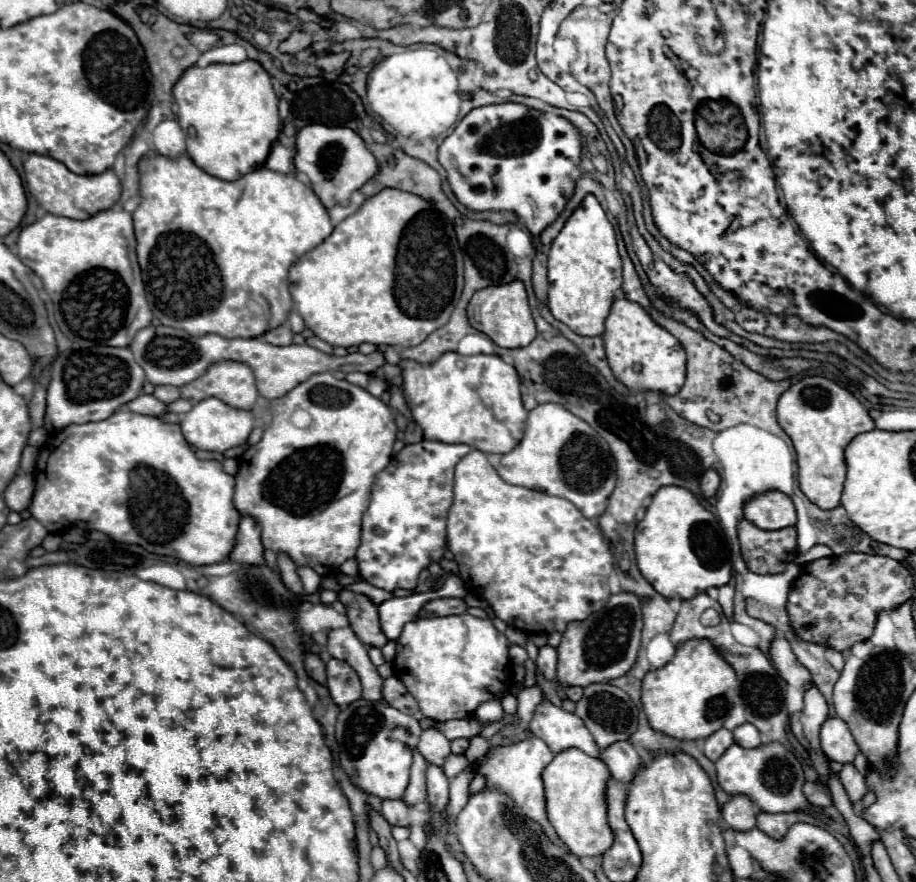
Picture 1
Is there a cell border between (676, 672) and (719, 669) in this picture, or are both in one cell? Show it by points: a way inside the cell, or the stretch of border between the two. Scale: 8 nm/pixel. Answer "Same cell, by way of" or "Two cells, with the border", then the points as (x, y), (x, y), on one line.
Same cell, by way of (690, 675)

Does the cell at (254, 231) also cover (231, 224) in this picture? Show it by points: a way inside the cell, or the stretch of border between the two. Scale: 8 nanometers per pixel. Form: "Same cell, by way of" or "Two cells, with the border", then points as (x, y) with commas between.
Same cell, by way of (240, 217)

